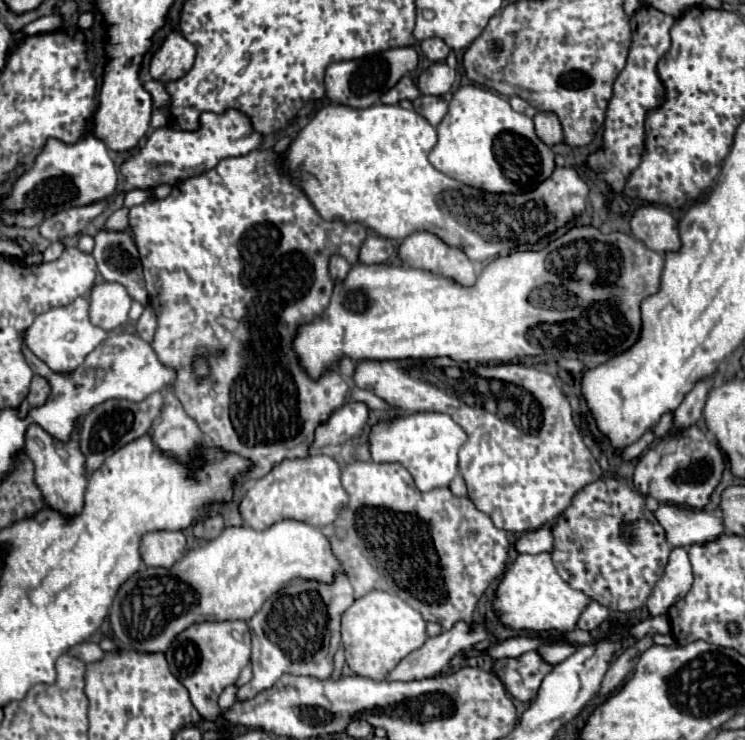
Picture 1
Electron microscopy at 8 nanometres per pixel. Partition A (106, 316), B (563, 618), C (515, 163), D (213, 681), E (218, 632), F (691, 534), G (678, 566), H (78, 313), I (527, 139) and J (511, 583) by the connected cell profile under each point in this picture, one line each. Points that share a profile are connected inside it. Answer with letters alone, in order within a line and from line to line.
A
B J
C I
D E
F
G
H

